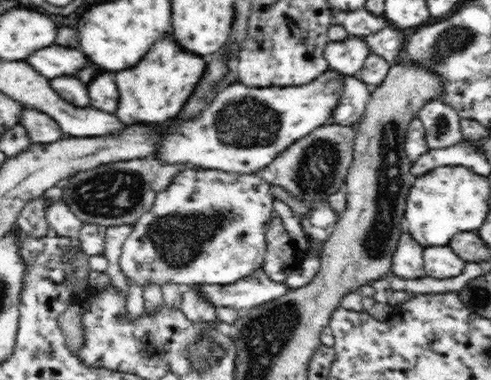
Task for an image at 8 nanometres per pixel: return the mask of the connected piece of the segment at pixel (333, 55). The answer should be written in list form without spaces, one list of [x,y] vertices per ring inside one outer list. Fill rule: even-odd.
[[[348,36],[343,41],[329,42],[323,51],[329,68],[342,76],[357,76],[371,54],[372,49],[366,44],[364,37],[354,36]]]

